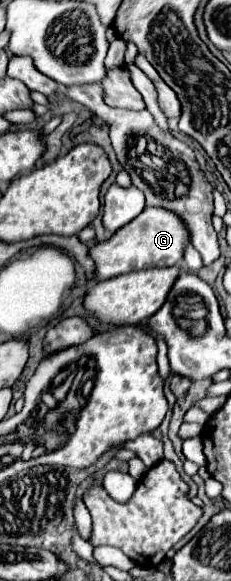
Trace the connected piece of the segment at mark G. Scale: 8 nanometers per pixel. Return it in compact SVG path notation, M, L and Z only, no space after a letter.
M144 208L144 214L140 214L136 222L128 222L128 226L120 228L110 240L96 244L90 250L90 256L96 262L96 278L108 280L112 276L120 276L130 270L178 264L184 256L184 248L188 242L190 234L180 216L162 208Z

